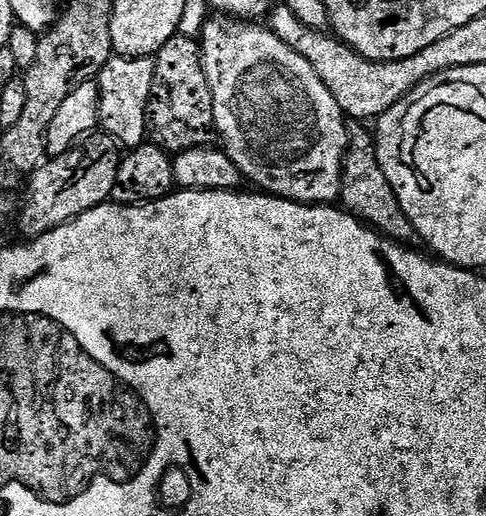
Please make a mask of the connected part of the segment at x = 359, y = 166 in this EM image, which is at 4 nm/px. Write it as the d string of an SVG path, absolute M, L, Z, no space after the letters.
M361 121L348 124L349 144L345 150L341 170L340 206L380 235L386 235L387 238L402 245L412 244L414 242L412 239L418 238L417 230L411 225L407 213L403 213L403 205L399 205L391 189L391 181L387 181L387 173L383 173L383 165L379 165L374 132L370 128L368 131L365 127L368 126Z

